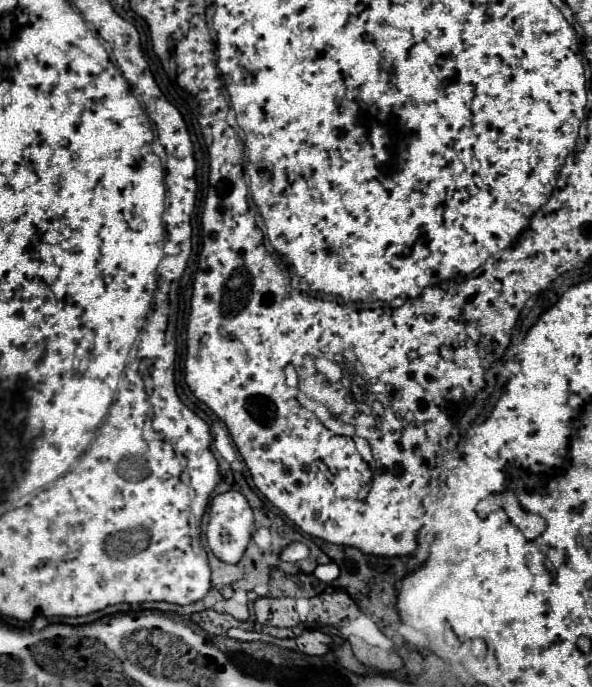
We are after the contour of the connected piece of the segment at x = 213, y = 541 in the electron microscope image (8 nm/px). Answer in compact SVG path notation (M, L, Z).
M227 491L227 493L213 497L211 507L209 507L209 525L207 525L205 535L207 535L209 549L215 553L217 559L225 563L237 563L243 557L254 531L254 513L243 493Z

